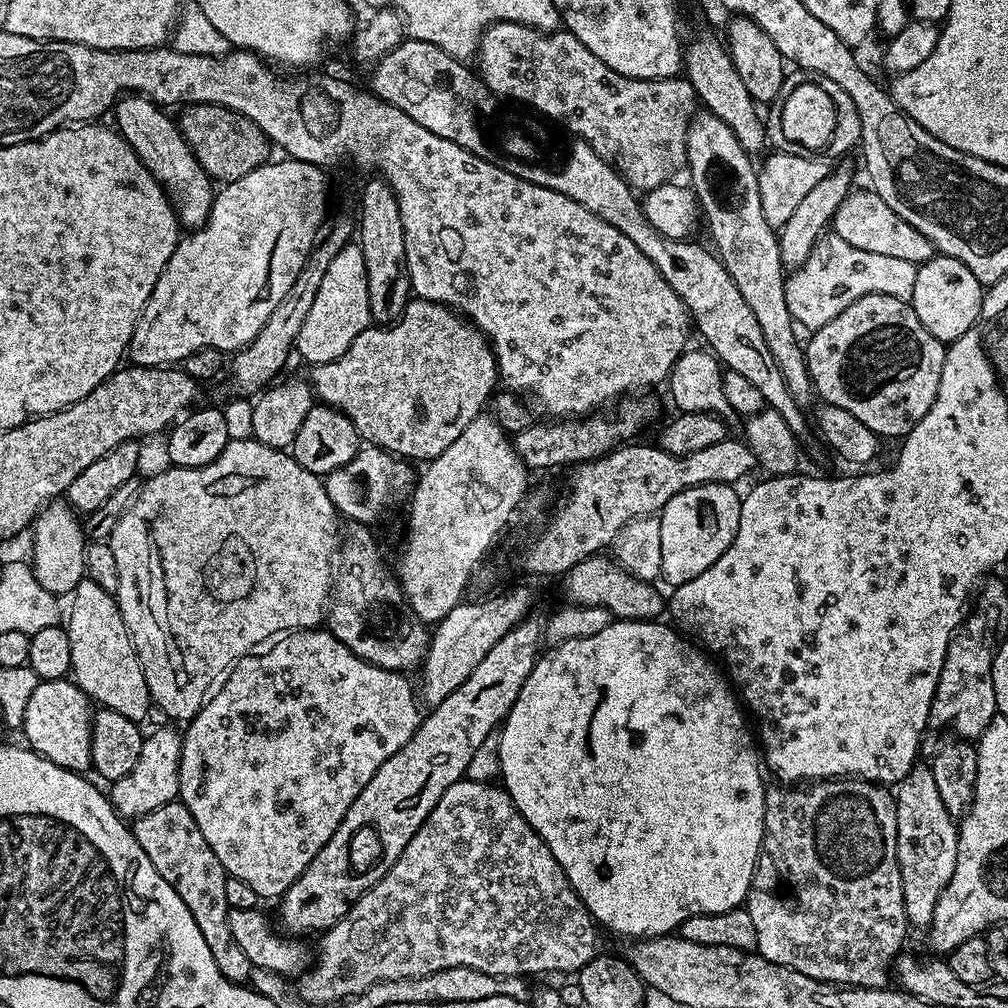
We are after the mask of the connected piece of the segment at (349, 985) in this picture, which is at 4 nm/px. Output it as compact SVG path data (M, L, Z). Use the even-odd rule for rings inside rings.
M465 778L454 782L454 786L450 786L446 790L446 794L442 794L442 798L438 798L434 810L428 815L426 822L422 822L422 826L416 831L414 838L410 838L406 850L402 850L398 862L394 862L394 866L390 866L388 873L370 891L362 894L362 898L358 898L358 902L352 904L351 910L335 926L319 937L320 953L318 951L315 953L314 963L308 971L298 977L294 988L300 999L305 1000L310 1006L316 1006L316 1004L339 1006L341 1002L350 999L351 996L357 996L370 990L370 986L374 986L378 982L409 980L415 976L434 974L438 970L450 970L454 966L482 970L482 974L491 976L519 976L521 978L539 977L550 970L576 974L598 952L596 932L598 933L596 921L586 910L586 906L577 896L576 891L570 886L562 866L558 866L558 858L554 858L554 854L550 854L546 842L542 842L542 838L538 838L538 834L526 822L526 818L522 818L522 814L516 809L514 802L508 797L508 793L504 791L503 787L492 782Z

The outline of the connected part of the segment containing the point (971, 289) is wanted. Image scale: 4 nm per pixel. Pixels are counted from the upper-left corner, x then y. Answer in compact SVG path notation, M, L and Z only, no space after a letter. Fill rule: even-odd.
M936 254L917 267L914 294L910 303L914 314L918 314L918 322L926 326L933 338L941 342L951 342L962 338L962 334L966 334L966 330L974 326L984 294L985 289L978 278L974 278L974 274L970 274L970 270L966 270L966 266L958 262L958 258Z

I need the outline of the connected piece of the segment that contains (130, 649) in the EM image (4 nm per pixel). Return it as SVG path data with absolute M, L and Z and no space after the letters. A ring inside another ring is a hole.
M89 578L81 580L71 597L72 609L66 612L66 627L70 638L71 679L99 707L118 710L126 718L144 722L148 708L153 707L148 695L146 678L142 674L136 648L126 630L116 597L102 590Z

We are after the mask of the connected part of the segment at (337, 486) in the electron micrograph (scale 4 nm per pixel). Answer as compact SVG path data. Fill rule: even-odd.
M364 446L346 466L338 466L338 470L323 477L324 489L345 521L372 526L375 520L383 518L392 503L400 504L403 500L405 503L411 497L418 479L417 469L411 467L415 468L407 459L397 458L382 448Z

